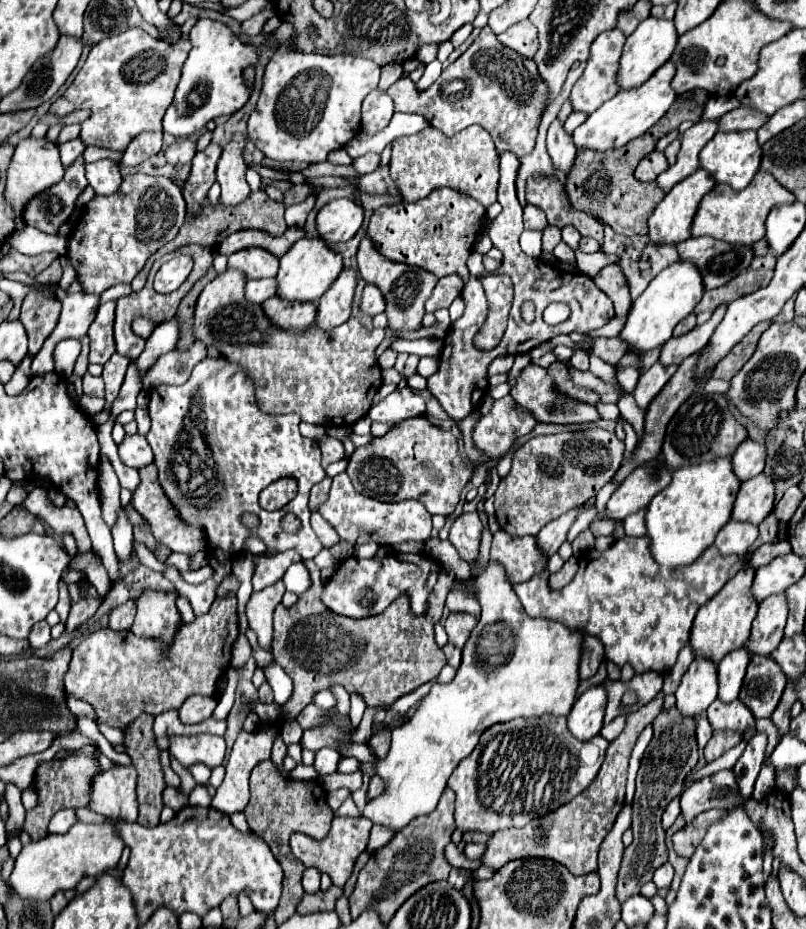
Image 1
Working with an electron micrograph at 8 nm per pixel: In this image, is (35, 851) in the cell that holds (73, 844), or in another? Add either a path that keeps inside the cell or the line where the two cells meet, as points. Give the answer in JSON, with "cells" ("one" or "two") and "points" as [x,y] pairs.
{"cells":"one","points":[[54,845]]}

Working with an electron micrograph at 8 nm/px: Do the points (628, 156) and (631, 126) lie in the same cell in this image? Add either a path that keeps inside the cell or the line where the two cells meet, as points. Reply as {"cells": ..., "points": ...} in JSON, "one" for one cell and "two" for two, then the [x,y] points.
{"cells":"two","points":[[610,150],[614,148],[621,149],[622,146],[630,143],[634,138],[642,137],[642,134],[645,134],[651,127]]}

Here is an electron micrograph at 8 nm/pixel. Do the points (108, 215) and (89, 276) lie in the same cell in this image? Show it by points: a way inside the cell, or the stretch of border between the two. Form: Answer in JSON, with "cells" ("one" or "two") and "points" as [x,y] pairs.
{"cells":"one","points":[[89,240]]}

